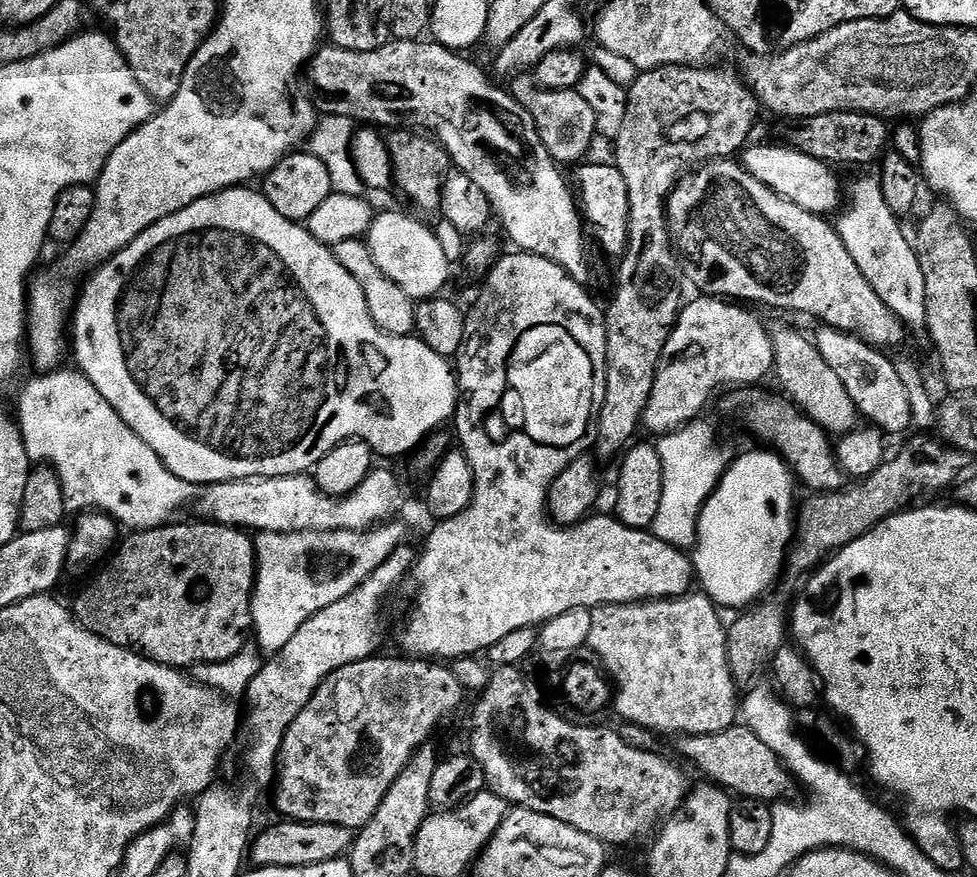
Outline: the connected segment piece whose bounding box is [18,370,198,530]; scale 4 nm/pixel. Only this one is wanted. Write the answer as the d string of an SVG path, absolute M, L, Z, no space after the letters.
M53 370L43 374L33 375L33 380L20 392L20 437L26 446L29 461L47 462L58 474L64 491L64 506L69 513L84 514L89 510L111 516L117 525L128 527L128 530L143 530L145 528L158 528L173 519L175 512L191 505L197 499L197 485L178 478L122 422L118 410L94 390L94 382L90 382L83 372L71 370Z

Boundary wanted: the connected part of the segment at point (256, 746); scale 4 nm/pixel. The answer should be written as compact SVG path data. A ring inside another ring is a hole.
M408 546L396 548L374 570L374 574L370 574L370 578L366 578L352 594L346 594L346 598L338 598L338 602L334 602L334 606L326 606L326 610L318 610L318 614L314 614L314 618L302 622L298 634L294 634L294 638L290 638L290 642L286 642L286 646L282 646L282 650L278 650L261 663L258 674L254 674L246 693L246 701L248 700L246 732L248 728L249 736L248 772L254 779L264 780L268 775L269 779L273 775L274 765L277 763L282 746L282 738L286 734L290 722L294 722L294 718L298 718L298 714L302 714L306 702L310 702L310 698L316 693L321 682L331 672L342 666L350 666L354 662L367 660L369 656L377 655L379 648L376 647L380 644L380 611L384 608L384 599L403 582L404 576L406 580L413 564L414 552L411 552Z

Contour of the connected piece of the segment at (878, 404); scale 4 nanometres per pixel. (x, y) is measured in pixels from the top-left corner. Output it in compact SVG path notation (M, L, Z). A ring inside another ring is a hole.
M827 326L817 329L816 336L814 335L816 349L822 354L822 358L826 358L826 366L830 366L830 370L834 370L838 378L842 378L842 386L846 386L846 394L854 398L854 406L859 415L885 434L906 431L912 424L914 409L910 406L899 367L895 363L891 364L881 349L873 348L857 336L849 336L847 332L839 332L837 328Z

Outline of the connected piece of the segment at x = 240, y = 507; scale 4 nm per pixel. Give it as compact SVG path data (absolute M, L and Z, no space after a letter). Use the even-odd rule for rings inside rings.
M377 467L369 472L366 479L349 496L327 496L311 475L299 476L251 476L245 480L227 480L225 484L207 485L199 493L194 508L201 512L203 519L217 524L230 524L233 528L261 532L333 532L334 530L354 530L364 532L385 522L400 508L404 500L404 488L400 480L388 468Z

